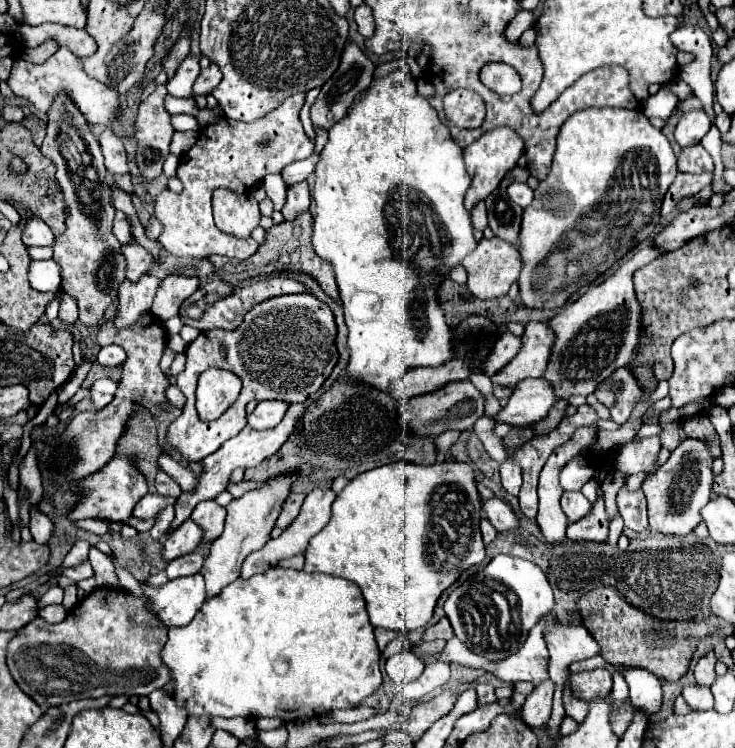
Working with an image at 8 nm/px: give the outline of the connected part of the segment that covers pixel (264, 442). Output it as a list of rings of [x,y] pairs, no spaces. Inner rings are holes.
[[[310,402],[292,404],[292,406],[288,408],[284,420],[282,420],[276,428],[270,428],[270,430],[252,430],[250,426],[244,426],[234,438],[226,440],[226,442],[220,446],[220,450],[216,450],[214,454],[206,456],[206,458],[202,460],[202,464],[204,464],[204,474],[198,476],[198,488],[196,488],[194,492],[180,494],[180,498],[176,500],[176,506],[174,506],[174,508],[176,508],[176,518],[174,518],[170,530],[178,528],[184,520],[188,520],[190,514],[192,514],[192,510],[194,510],[194,506],[196,506],[198,502],[216,498],[216,496],[224,490],[224,486],[228,484],[230,474],[232,474],[234,468],[250,468],[250,466],[258,466],[264,458],[272,456],[272,454],[274,454],[274,452],[276,452],[276,450],[288,440],[288,436],[296,430],[296,426],[298,426],[298,422],[304,418],[308,406],[310,406]]]

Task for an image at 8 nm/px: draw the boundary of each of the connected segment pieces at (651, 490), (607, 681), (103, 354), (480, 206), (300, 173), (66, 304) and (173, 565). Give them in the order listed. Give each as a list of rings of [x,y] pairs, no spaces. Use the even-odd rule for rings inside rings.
[[[684,440],[672,452],[668,462],[654,476],[646,478],[642,488],[648,498],[648,518],[652,530],[672,536],[690,534],[702,522],[700,508],[706,506],[712,490],[712,456],[708,454],[706,444],[700,440]]]
[[[599,668],[594,672],[582,672],[568,678],[570,690],[578,700],[592,702],[594,698],[606,698],[612,690],[612,674],[606,668]]]
[[[104,346],[100,348],[96,360],[102,366],[120,366],[124,362],[124,350],[120,346]]]
[[[478,202],[476,208],[472,210],[472,226],[474,230],[484,230],[488,226],[488,214],[486,214],[484,202]]]
[[[314,154],[314,156],[308,156],[306,160],[298,160],[298,162],[288,164],[288,166],[282,170],[282,178],[284,178],[284,182],[286,182],[288,186],[292,186],[292,184],[296,184],[296,182],[306,180],[308,174],[312,174],[312,170],[314,170],[318,158],[320,158],[320,156]]]
[[[56,292],[58,296],[60,296],[60,312],[58,312],[58,318],[64,322],[64,324],[68,324],[68,326],[72,326],[76,320],[78,320],[78,306],[76,306],[76,302],[72,300],[72,298],[68,298],[64,292]]]
[[[198,550],[196,552],[190,552],[186,556],[180,556],[176,560],[172,560],[168,564],[168,568],[166,568],[168,580],[174,580],[174,578],[182,578],[182,576],[190,576],[190,574],[200,572],[202,562],[204,562],[204,558],[202,558],[202,554]]]

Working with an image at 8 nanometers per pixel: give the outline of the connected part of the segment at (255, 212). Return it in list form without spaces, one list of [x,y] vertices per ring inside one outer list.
[[[226,188],[214,190],[212,208],[216,226],[222,232],[234,234],[238,238],[248,238],[262,218],[258,202],[252,194],[236,194]]]

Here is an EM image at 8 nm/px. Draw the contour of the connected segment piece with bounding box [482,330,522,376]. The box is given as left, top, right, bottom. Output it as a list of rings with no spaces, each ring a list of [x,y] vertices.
[[[504,330],[498,336],[498,342],[494,342],[494,350],[486,356],[486,362],[482,362],[482,372],[492,376],[500,372],[522,347],[521,337],[514,336],[510,330]]]

